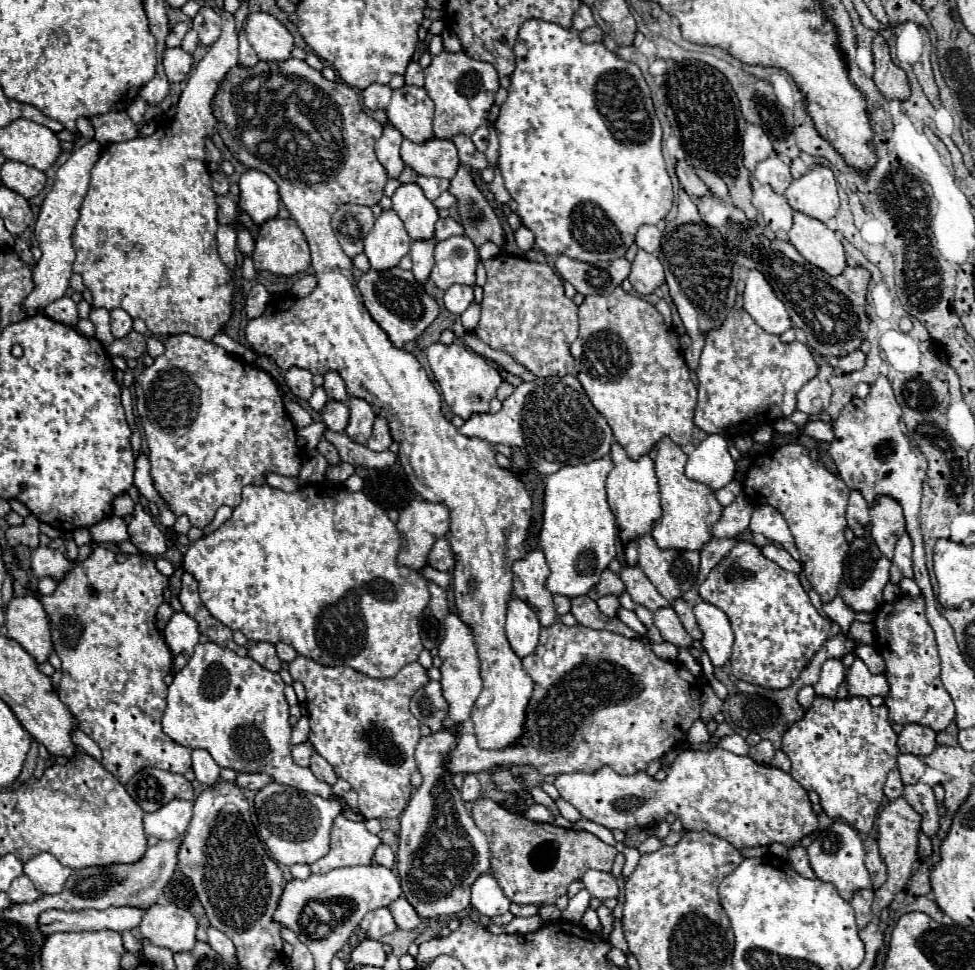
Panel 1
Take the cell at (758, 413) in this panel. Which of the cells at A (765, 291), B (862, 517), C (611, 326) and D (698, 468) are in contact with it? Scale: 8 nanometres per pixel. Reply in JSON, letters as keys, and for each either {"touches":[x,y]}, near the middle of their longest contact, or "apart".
{"A":{"touches":[758,324]},"B":"apart","C":{"touches":[695,405]},"D":{"touches":[719,433]}}

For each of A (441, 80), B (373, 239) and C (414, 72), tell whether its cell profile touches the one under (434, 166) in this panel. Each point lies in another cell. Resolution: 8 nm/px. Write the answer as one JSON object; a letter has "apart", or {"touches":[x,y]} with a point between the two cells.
{"A":{"touches":[443,139]},"B":"apart","C":"apart"}

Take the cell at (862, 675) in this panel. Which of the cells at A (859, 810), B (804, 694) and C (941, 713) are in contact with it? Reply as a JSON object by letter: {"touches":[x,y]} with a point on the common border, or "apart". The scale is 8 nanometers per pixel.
{"A":{"touches":[860,696]},"B":"apart","C":{"touches":[887,684]}}

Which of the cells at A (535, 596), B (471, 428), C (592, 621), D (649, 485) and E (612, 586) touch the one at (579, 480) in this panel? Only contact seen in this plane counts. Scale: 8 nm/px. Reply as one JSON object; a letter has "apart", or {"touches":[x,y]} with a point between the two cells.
{"A":{"touches":[549,571]},"B":{"touches":[576,464]},"C":{"touches":[579,595]},"D":{"touches":[606,497]},"E":{"touches":[597,581]}}

